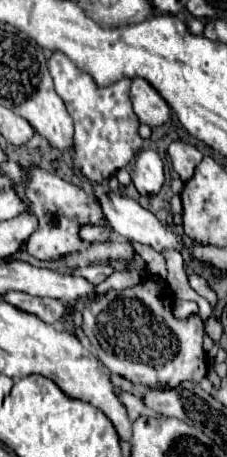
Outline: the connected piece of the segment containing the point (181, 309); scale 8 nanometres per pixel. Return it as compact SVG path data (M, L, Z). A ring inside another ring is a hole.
M175 300L175 306L173 306L173 314L177 318L189 318L191 314L197 314L199 308L195 302L185 302L185 300Z

